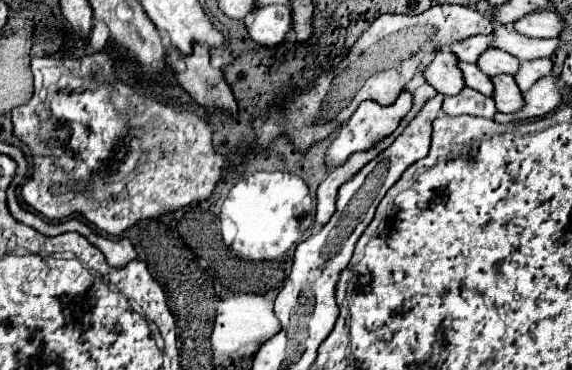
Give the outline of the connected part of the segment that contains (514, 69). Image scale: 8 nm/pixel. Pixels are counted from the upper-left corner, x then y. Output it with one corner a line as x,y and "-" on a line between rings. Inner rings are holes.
488,49
484,53
484,57
480,57
480,69
484,69
484,73
488,75
500,75
500,73
518,73
520,69
520,61
512,55
512,53
506,53
502,49

